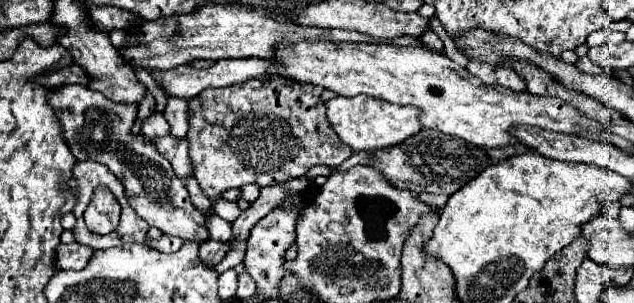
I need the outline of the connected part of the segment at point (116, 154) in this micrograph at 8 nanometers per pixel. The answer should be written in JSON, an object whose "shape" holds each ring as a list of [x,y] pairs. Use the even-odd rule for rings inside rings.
{"shape":[[[63,85],[49,97],[49,103],[57,111],[63,123],[67,145],[79,161],[93,159],[107,165],[125,189],[125,197],[135,213],[145,219],[151,227],[165,231],[167,235],[179,239],[191,239],[203,243],[209,239],[205,229],[205,215],[199,213],[191,201],[185,183],[173,173],[173,167],[145,135],[133,135],[133,123],[139,103],[125,105],[103,97],[101,93],[89,89],[87,85]]]}

